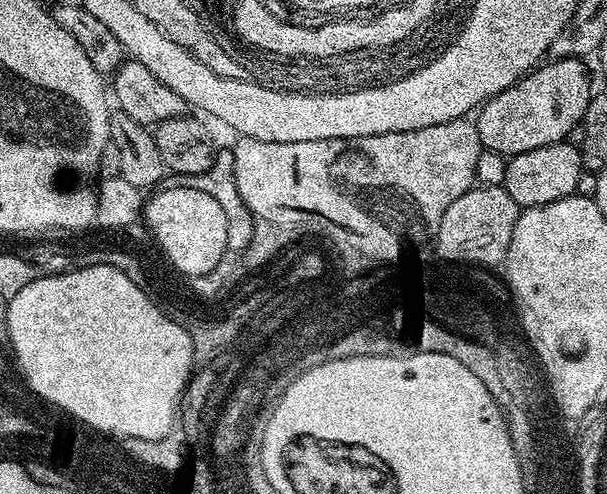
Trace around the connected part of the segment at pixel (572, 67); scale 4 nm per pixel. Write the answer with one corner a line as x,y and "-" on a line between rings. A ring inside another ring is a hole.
568,57
558,61
549,59
529,70
511,87
502,93
490,97
475,113
475,124
479,131
482,149
490,149
508,159
515,155
523,155
523,151
535,151
535,147
547,147
551,143
559,143
576,130
587,111
587,103
591,96
589,89
589,69
580,57

